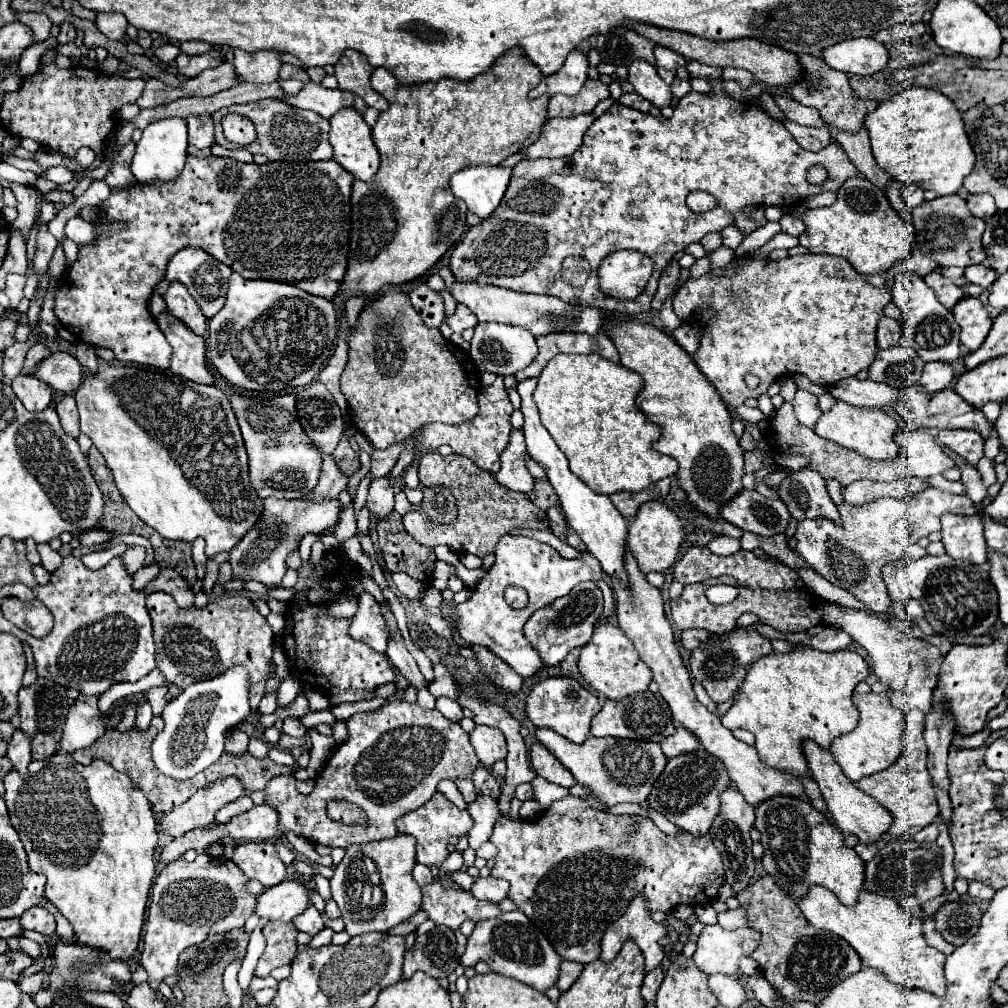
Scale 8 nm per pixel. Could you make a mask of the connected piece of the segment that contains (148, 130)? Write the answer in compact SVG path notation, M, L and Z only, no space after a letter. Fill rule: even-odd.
M179 117L173 119L161 119L155 121L151 125L147 125L143 129L143 137L137 143L133 161L131 161L131 171L137 179L137 183L145 185L145 183L153 183L153 181L175 181L185 165L185 157L187 157L187 127L185 121Z

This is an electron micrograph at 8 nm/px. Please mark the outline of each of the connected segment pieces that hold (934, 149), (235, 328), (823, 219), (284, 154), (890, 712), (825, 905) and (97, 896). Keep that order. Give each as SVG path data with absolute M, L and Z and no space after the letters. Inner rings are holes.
M907 87L895 97L883 101L875 111L867 113L865 127L869 131L871 149L877 165L885 169L901 185L915 183L937 195L953 195L963 179L975 167L975 153L969 143L963 117L951 99L925 87Z
M233 273L229 277L227 301L223 309L209 319L207 331L207 359L211 367L233 387L245 391L287 391L309 385L319 369L331 357L335 341L335 309L331 301L315 297L295 289L293 285L267 281L267 279L243 279Z
M865 177L847 179L839 191L837 201L829 207L807 209L799 213L791 209L789 215L801 219L807 231L799 237L799 245L811 253L831 253L845 257L857 273L885 273L895 261L907 257L913 247L913 229L891 207L885 193Z
M257 101L223 107L211 115L215 125L215 141L225 149L235 149L235 145L229 143L221 131L221 119L227 113L239 113L255 123L257 139L245 147L251 153L261 153L271 161L321 161L333 157L333 149L329 145L329 121L315 111L301 111L285 101Z
M891 691L867 693L867 695L853 693L853 703L859 709L859 723L851 733L837 737L831 743L829 753L835 757L835 761L841 765L843 773L851 781L859 781L861 777L887 769L899 757L905 723L903 713L891 705Z
M811 885L807 895L797 901L797 907L813 927L829 929L843 937L859 953L863 965L881 969L889 981L905 987L919 987L935 995L945 993L945 955L925 943L921 921L907 913L897 901L861 889L857 903L853 907L845 907L831 891Z
M60 753L51 755L51 757L45 759L45 761L31 761L31 765L29 765L29 775L27 775L27 777L21 777L15 769L11 769L11 771L5 775L3 783L5 783L5 803L7 803L7 809L9 809L11 825L13 825L15 831L19 833L21 843L23 843L23 847L25 847L25 851L27 851L27 863L29 863L29 867L31 867L35 873L43 873L43 875L47 877L45 897L47 897L47 899L63 913L63 917L73 925L75 937L77 937L81 943L101 947L101 949L109 951L113 959L129 959L129 957L133 955L133 951L137 949L137 945L139 945L141 927L143 927L143 919L145 919L145 905L147 905L149 889L151 889L151 883L153 883L153 877L155 877L155 857L153 857L153 853L155 853L155 847L157 847L157 823L155 823L151 805L149 805L147 797L143 795L143 791L141 791L139 787L135 787L125 773L115 771L109 763L105 763L105 761L101 761L101 759L93 761L91 765L81 765L81 763L73 761L71 755L60 755Z

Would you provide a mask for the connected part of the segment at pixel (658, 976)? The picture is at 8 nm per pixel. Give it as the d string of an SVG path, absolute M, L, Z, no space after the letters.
M661 965L645 975L645 981L643 981L643 987L641 987L641 995L643 995L645 1001L655 999L655 993L657 993L661 981L663 981L663 967Z

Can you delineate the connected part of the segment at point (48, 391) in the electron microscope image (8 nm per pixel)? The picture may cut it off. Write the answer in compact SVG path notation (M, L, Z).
M17 375L11 387L29 411L43 411L53 401L53 389L33 375Z

